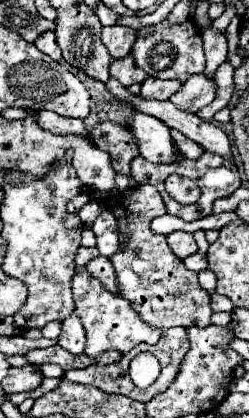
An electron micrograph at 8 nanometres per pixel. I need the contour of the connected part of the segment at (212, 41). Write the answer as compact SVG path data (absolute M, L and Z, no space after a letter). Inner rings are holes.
M207 27L201 31L203 37L203 47L205 47L205 77L215 77L217 67L227 59L227 39L221 31L217 31L215 27Z

